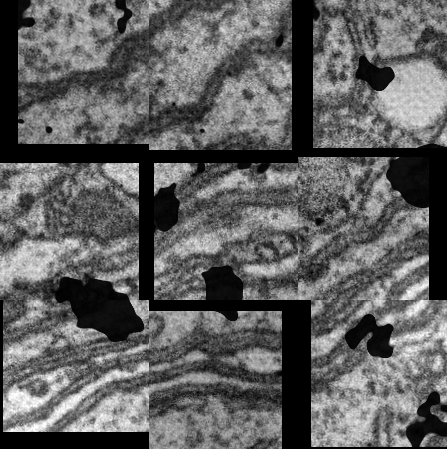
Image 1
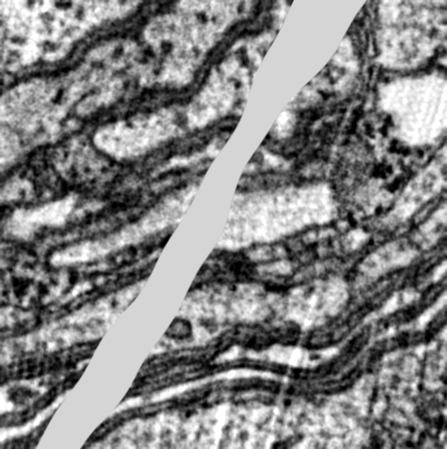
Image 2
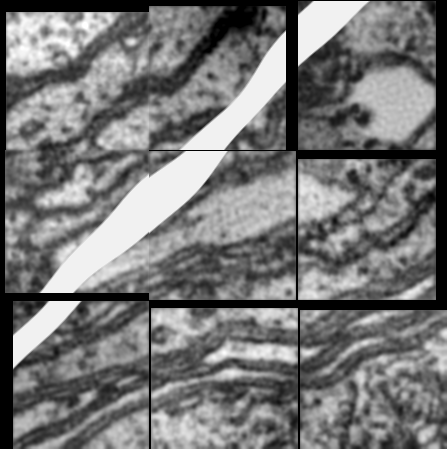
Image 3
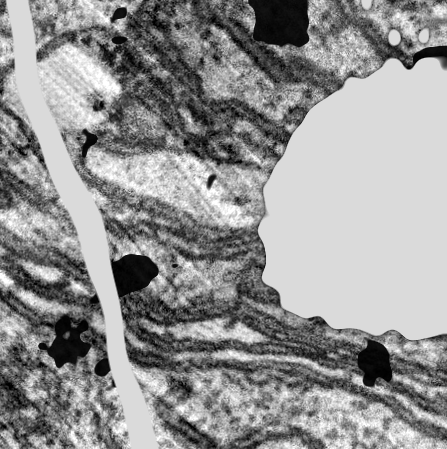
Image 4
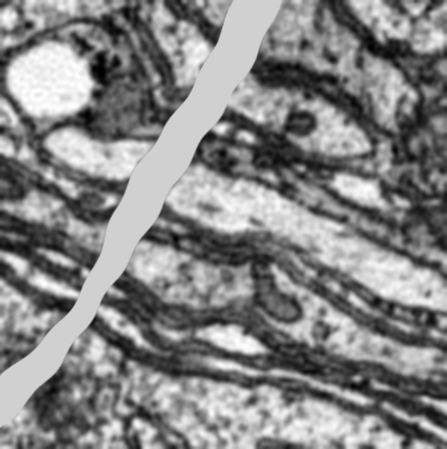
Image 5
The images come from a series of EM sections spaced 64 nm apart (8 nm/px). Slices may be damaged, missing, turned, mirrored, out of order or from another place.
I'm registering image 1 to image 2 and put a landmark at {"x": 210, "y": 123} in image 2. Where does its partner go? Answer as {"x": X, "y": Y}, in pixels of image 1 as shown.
{"x": 216, "y": 131}

